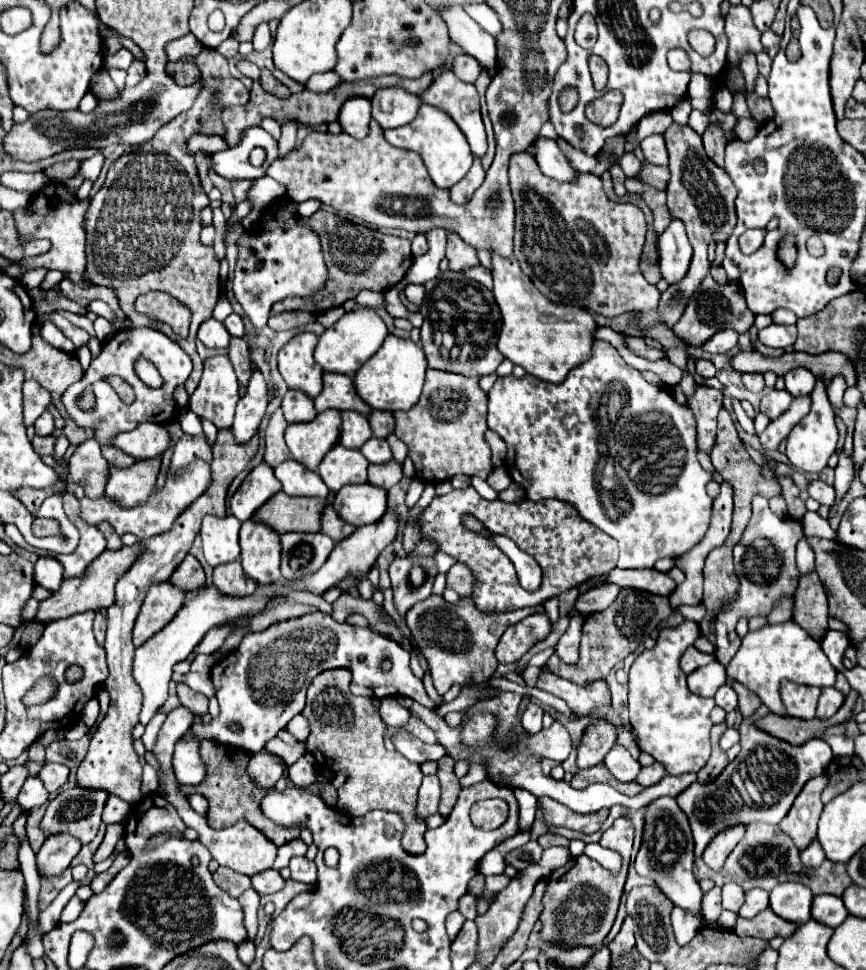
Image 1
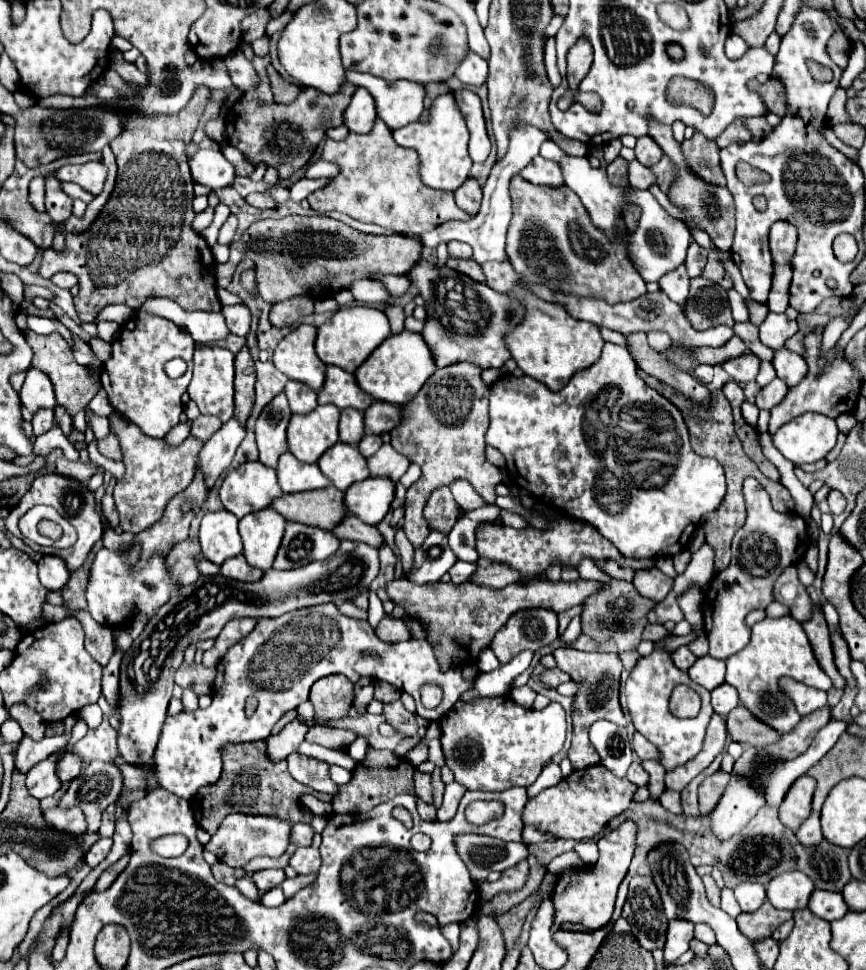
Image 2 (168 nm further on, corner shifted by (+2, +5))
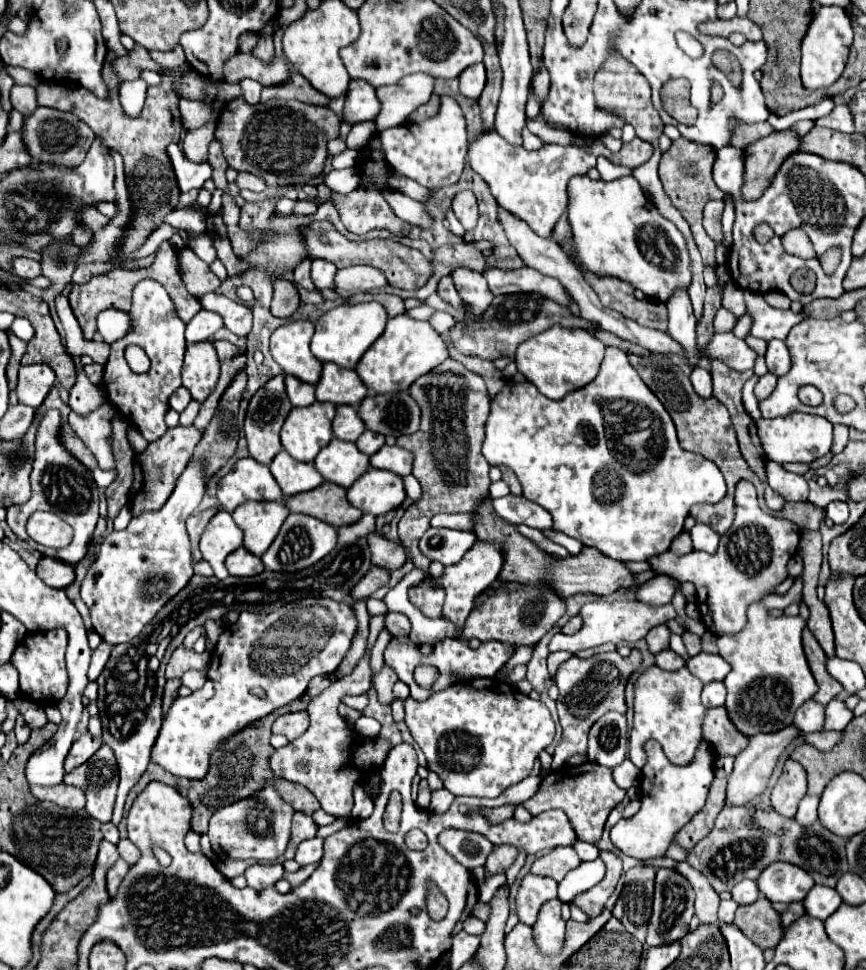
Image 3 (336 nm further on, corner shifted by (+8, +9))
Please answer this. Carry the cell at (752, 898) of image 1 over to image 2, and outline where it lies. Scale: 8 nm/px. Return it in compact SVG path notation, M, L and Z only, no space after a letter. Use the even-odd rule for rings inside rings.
M739 884L735 888L735 898L743 912L755 912L765 902L765 886L763 884Z

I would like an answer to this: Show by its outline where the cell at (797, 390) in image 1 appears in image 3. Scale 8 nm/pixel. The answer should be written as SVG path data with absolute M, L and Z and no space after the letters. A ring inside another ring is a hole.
M771 340L767 344L767 354L765 354L765 360L767 360L767 368L769 372L777 374L777 376L785 376L791 368L791 358L789 358L789 350L785 346L785 342L781 340Z

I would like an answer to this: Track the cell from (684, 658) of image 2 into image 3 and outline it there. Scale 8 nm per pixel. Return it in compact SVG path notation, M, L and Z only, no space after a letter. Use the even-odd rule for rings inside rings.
M667 648L667 650L659 652L659 654L655 654L655 664L659 668L663 668L663 670L681 670L685 666L685 660L677 652Z

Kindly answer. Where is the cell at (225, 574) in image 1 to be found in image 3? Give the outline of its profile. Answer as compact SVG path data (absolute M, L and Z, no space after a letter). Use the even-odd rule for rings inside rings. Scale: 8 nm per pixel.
M243 546L237 552L229 554L229 558L225 560L225 566L227 566L227 570L229 570L231 576L241 576L241 578L245 578L245 576L257 576L263 570L261 558L249 554Z

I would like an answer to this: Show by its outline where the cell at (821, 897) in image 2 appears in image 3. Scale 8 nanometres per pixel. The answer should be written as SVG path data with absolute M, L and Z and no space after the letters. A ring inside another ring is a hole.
M813 886L809 890L809 894L805 896L803 900L803 906L805 906L805 912L813 918L819 918L819 920L827 920L839 906L841 906L841 896L837 894L835 888L829 888L829 886Z

